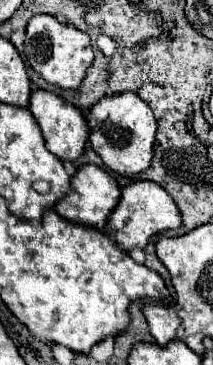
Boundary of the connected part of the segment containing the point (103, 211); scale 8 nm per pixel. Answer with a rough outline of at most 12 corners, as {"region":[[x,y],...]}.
{"region":[[94,164],[78,168],[54,210],[104,230],[120,188]]}

